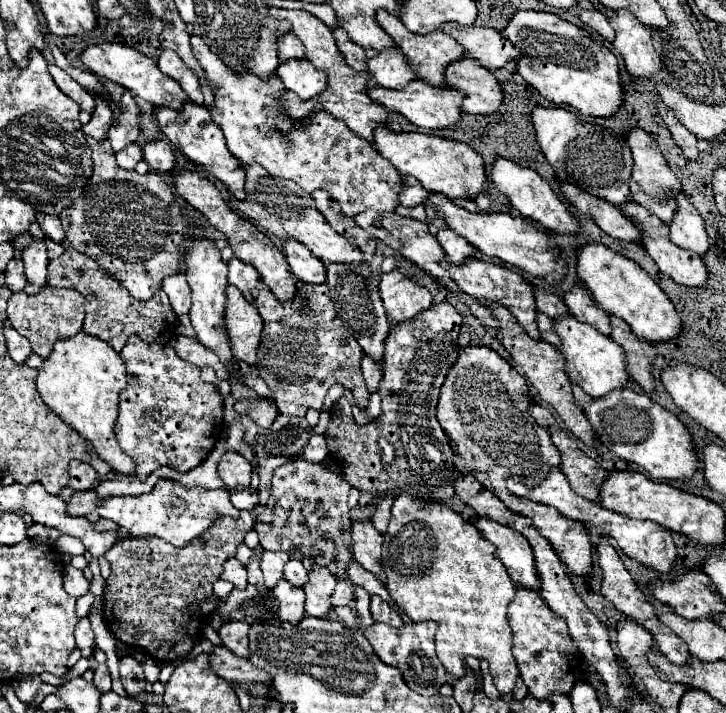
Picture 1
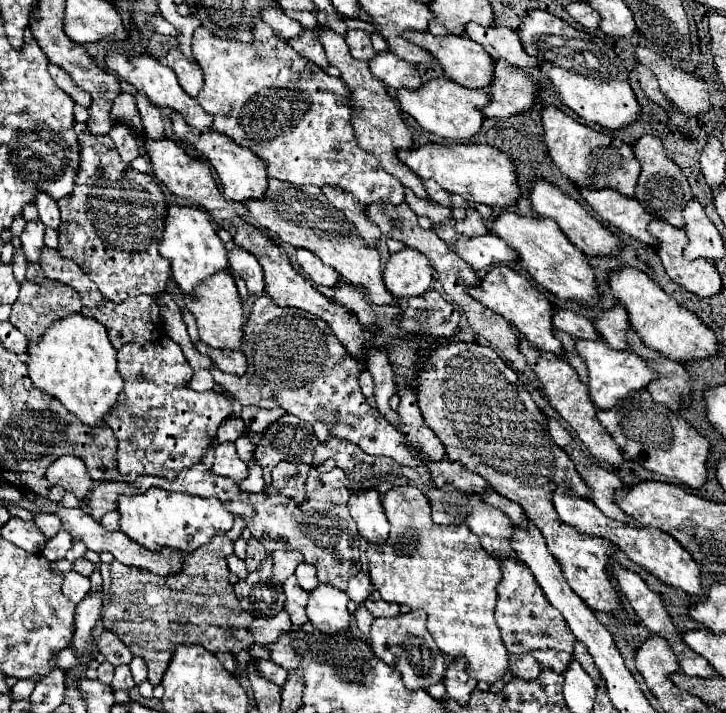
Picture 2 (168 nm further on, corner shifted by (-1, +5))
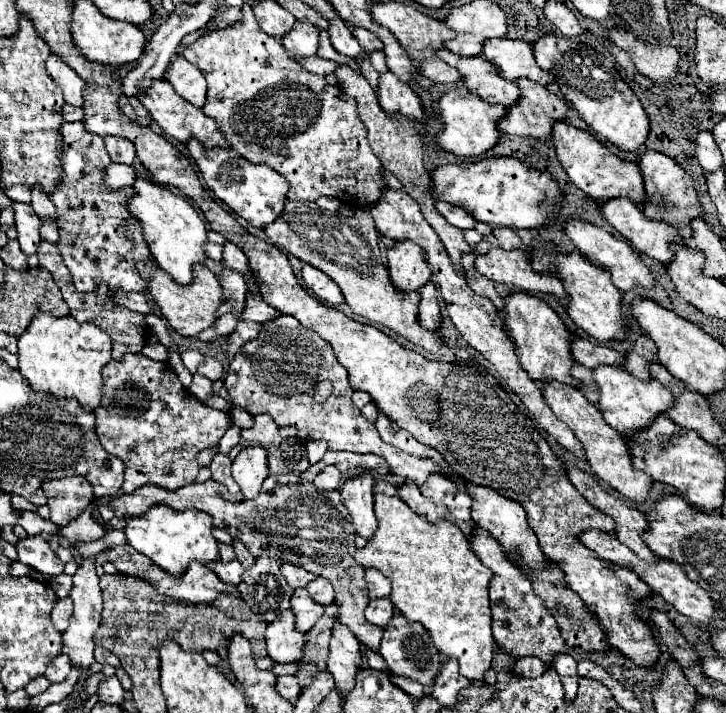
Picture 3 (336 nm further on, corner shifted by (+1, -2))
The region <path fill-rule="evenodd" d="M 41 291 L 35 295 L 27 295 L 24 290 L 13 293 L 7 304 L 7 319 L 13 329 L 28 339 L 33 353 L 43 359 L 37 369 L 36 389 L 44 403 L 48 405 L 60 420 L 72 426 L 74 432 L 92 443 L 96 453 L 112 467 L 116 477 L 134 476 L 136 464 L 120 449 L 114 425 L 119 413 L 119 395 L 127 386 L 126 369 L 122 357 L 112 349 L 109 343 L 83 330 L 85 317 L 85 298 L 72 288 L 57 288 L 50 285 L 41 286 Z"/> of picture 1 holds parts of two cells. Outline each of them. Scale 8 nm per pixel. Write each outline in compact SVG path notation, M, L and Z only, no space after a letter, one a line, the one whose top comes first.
M47 284L41 288L35 295L27 295L24 290L13 293L7 304L7 319L13 329L28 339L33 353L45 359L56 340L72 337L83 330L85 298L72 288L50 287Z
M84 330L78 331L72 337L56 340L51 353L43 359L42 365L37 369L35 383L40 397L50 410L56 413L60 420L72 426L74 432L92 443L93 449L112 467L116 477L134 476L133 470L136 469L136 464L133 464L132 459L120 449L116 434L114 434L114 425L119 413L119 395L127 386L126 369L122 357L112 349L109 343L94 335L89 335Z

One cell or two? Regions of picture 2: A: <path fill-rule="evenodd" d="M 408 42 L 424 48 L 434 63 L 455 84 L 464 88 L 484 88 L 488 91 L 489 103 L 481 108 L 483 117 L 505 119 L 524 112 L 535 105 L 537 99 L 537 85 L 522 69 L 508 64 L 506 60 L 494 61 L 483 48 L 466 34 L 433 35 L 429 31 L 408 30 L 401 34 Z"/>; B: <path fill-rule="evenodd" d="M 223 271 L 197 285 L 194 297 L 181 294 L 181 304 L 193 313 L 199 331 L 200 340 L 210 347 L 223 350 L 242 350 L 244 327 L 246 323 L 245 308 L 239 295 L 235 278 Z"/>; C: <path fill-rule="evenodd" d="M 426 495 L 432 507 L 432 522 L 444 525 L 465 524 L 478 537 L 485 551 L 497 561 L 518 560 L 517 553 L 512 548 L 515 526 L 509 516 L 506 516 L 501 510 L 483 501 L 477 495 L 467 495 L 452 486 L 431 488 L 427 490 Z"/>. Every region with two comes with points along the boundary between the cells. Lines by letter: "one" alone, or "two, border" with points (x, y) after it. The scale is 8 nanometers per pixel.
A: two, border (494, 61), (492, 77), (486, 88)
B: one
C: one

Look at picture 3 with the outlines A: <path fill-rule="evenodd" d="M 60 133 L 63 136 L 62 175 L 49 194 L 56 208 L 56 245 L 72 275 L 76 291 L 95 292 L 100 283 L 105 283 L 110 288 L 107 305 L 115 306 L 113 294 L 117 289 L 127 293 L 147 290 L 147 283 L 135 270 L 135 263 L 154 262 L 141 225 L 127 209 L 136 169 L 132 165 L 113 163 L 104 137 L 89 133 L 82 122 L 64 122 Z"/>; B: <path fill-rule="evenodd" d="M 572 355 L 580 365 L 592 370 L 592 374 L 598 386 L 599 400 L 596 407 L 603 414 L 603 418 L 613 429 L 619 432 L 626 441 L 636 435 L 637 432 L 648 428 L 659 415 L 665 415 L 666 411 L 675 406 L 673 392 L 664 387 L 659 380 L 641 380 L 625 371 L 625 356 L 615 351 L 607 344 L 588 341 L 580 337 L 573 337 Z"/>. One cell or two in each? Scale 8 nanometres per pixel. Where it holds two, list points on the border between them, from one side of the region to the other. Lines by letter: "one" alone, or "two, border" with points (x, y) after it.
A: two, border (112, 162), (103, 171), (103, 181), (111, 189), (118, 189), (127, 185), (131, 186)
B: two, border (623, 368), (621, 366), (604, 364), (591, 369)

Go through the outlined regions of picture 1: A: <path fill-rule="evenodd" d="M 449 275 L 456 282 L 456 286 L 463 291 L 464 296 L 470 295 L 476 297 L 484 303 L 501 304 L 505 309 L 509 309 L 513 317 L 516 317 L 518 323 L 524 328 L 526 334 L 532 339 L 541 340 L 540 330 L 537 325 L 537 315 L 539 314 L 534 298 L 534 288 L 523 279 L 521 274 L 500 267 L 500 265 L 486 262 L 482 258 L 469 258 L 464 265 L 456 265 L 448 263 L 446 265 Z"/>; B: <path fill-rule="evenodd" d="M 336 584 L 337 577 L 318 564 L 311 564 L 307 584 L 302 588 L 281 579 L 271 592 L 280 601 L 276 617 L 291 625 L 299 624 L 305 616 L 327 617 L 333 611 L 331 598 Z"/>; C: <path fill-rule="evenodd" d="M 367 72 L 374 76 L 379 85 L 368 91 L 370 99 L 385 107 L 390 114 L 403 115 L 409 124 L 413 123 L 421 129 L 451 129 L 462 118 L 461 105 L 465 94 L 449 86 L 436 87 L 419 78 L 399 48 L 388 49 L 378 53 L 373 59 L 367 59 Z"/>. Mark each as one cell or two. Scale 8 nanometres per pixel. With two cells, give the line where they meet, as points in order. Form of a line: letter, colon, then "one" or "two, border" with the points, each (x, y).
A: one
B: two, border (301, 588), (304, 593), (305, 615)
C: two, border (418, 78), (416, 77), (399, 89), (379, 86)

